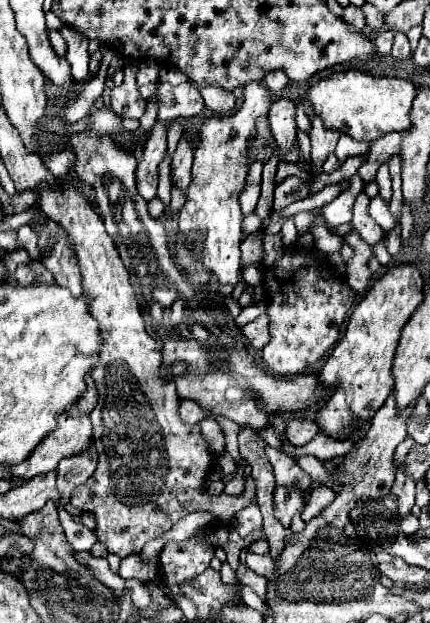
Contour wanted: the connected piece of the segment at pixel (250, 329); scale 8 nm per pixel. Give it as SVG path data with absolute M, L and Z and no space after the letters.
M266 313L243 327L243 335L249 339L251 347L261 351L270 340L269 321Z

